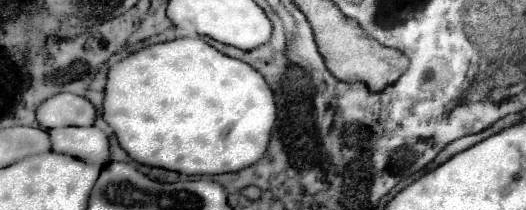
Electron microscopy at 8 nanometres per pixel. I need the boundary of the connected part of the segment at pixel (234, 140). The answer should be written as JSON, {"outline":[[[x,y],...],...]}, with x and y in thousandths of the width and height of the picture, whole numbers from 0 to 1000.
{"outline":[[[346,176],[346,186],[331,186],[331,195],[316,195],[316,205],[281,214],[281,224],[270,224],[266,243],[247,252],[236,281],[213,300],[205,329],[205,376],[202,376],[202,414],[198,414],[194,519],[198,519],[194,557],[217,614],[224,690],[255,767],[262,767],[270,786],[285,786],[285,795],[308,795],[308,805],[354,824],[354,833],[414,833],[414,824],[441,824],[441,814],[456,814],[464,795],[475,795],[479,776],[487,776],[487,757],[494,757],[494,738],[502,738],[517,605],[525,586],[521,452],[517,452],[517,424],[510,414],[510,395],[502,386],[502,367],[483,319],[475,319],[471,300],[460,300],[452,281],[422,262],[418,243],[399,224],[392,195],[365,186],[365,176]]]}

